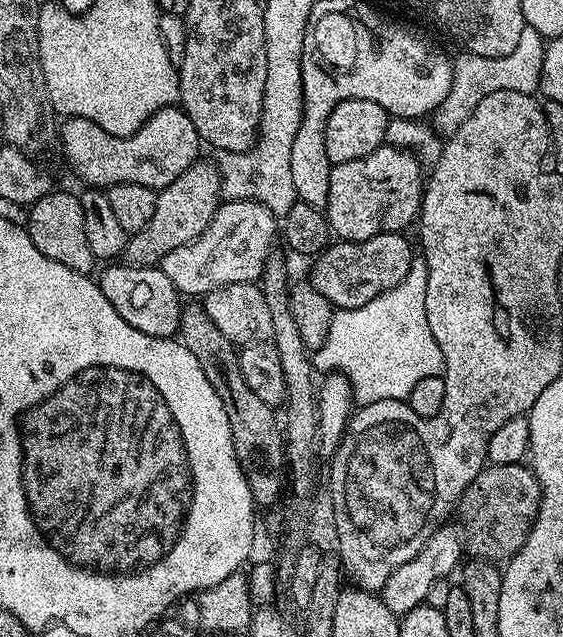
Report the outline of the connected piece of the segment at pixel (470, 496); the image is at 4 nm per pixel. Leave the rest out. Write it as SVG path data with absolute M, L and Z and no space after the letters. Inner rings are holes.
M523 462L509 464L487 464L481 473L465 488L457 503L462 537L465 539L465 550L472 559L486 560L496 564L509 560L523 547L535 517L539 511L539 481L530 465Z

